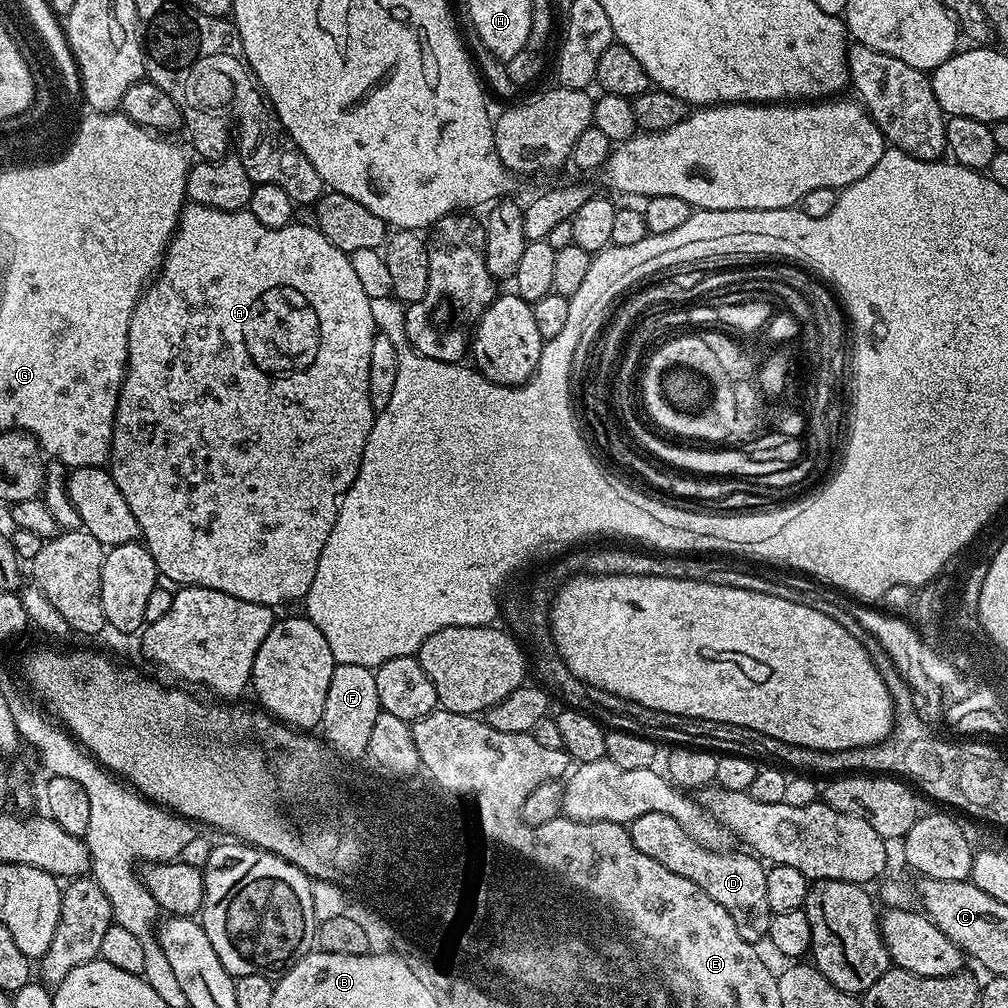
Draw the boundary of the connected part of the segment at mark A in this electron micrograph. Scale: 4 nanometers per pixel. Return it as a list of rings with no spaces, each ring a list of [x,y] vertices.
[[[191,202],[185,203],[180,212],[180,220],[176,223],[176,232],[168,243],[168,250],[164,253],[164,262],[160,271],[145,288],[140,301],[136,304],[134,314],[130,318],[130,330],[128,331],[128,366],[124,369],[124,385],[120,388],[120,397],[116,407],[114,418],[114,430],[112,431],[112,455],[110,457],[110,471],[118,490],[122,490],[122,498],[126,498],[126,506],[138,518],[138,526],[142,543],[148,553],[154,558],[157,573],[168,580],[173,580],[176,586],[191,586],[193,588],[209,588],[210,590],[222,590],[222,594],[230,594],[234,598],[242,598],[246,602],[258,602],[269,606],[276,604],[288,604],[291,600],[303,601],[304,595],[310,590],[310,582],[314,582],[314,570],[316,560],[322,554],[322,546],[326,546],[326,538],[330,538],[330,530],[334,530],[334,522],[338,518],[340,499],[348,492],[348,487],[354,482],[354,478],[360,469],[362,454],[366,446],[366,438],[372,429],[374,409],[370,402],[370,349],[374,346],[376,337],[376,323],[374,314],[370,314],[371,298],[362,290],[358,277],[354,275],[354,266],[349,253],[343,252],[337,246],[332,245],[311,223],[299,224],[293,222],[281,228],[262,226],[254,214],[247,210],[243,212],[227,212],[210,206],[202,206]]]

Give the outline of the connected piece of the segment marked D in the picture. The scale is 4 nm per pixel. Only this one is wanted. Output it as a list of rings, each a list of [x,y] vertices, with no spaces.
[[[661,812],[642,814],[634,818],[627,829],[634,846],[638,846],[642,854],[654,858],[654,862],[662,862],[666,870],[674,870],[674,874],[690,878],[690,882],[706,890],[706,894],[710,894],[710,898],[714,898],[718,906],[726,906],[746,940],[755,941],[756,936],[763,937],[767,933],[770,913],[766,902],[766,868],[755,855],[742,850],[724,852],[725,850],[707,848],[705,844],[699,844],[694,837],[686,834],[686,830],[682,830],[682,826],[678,826],[678,822],[670,818],[670,814]]]

